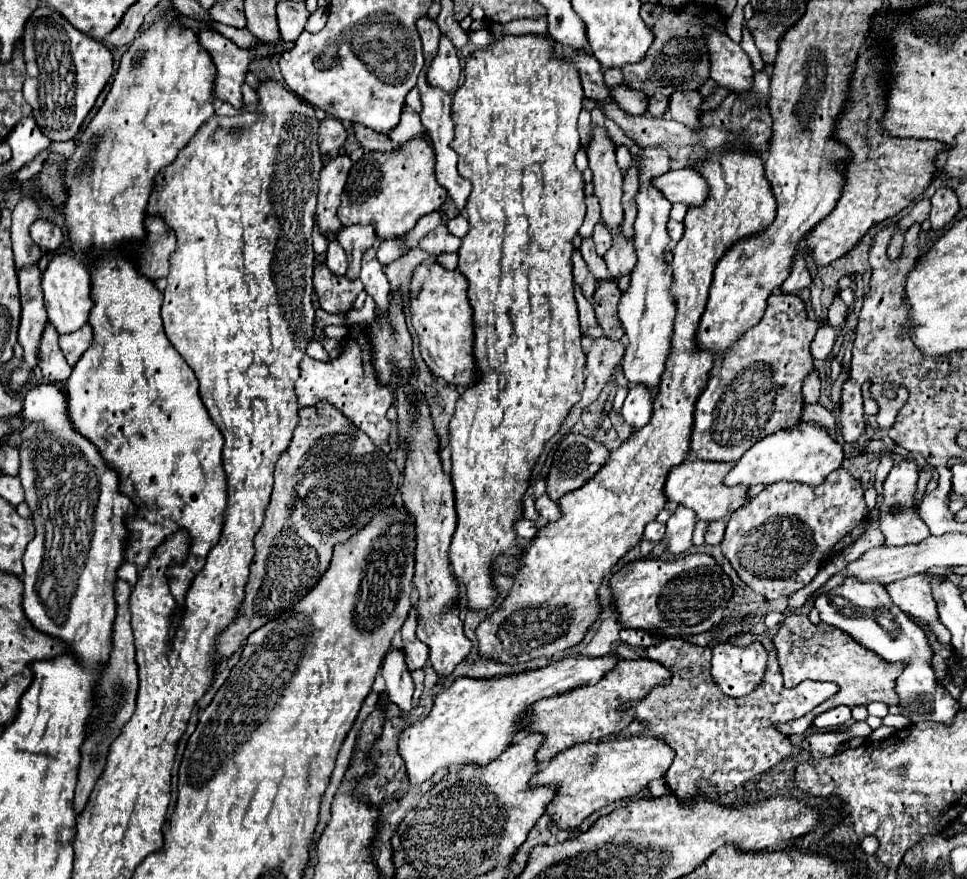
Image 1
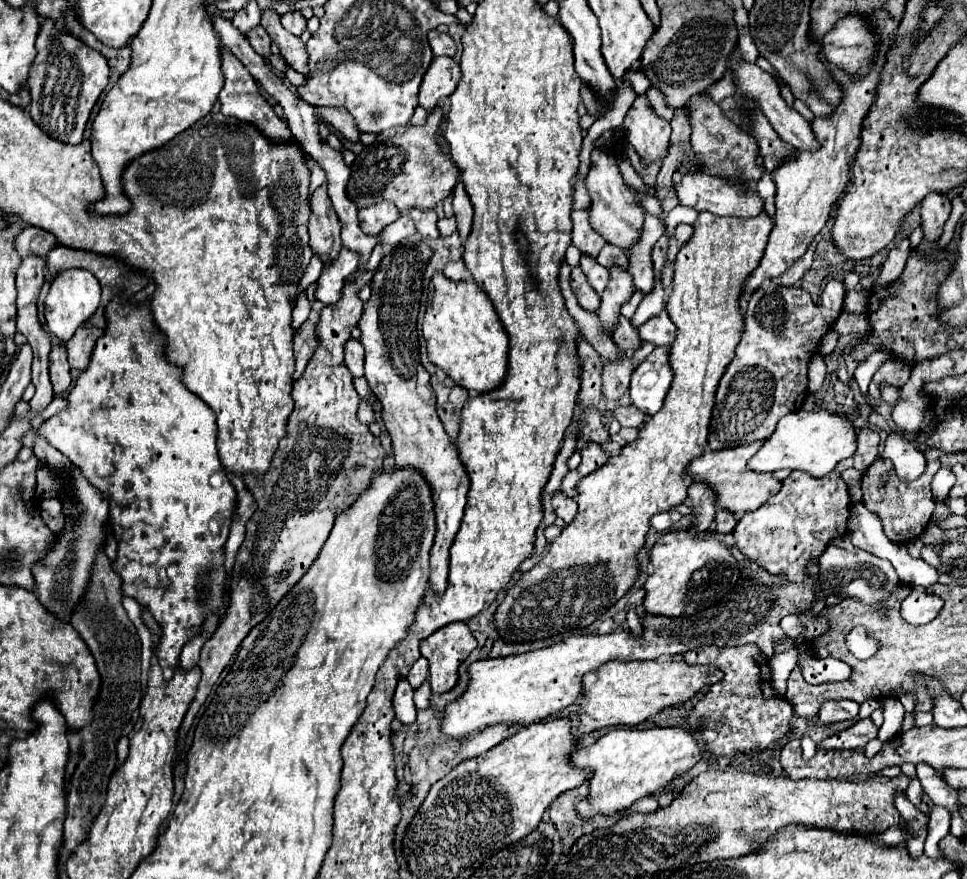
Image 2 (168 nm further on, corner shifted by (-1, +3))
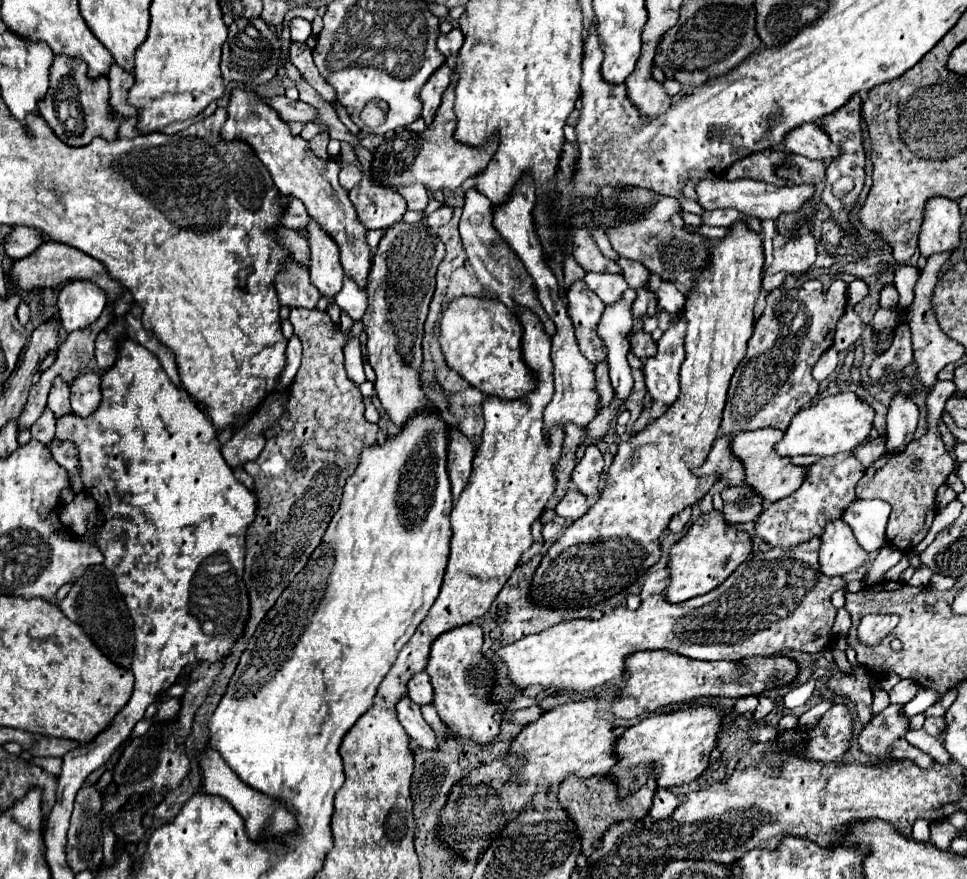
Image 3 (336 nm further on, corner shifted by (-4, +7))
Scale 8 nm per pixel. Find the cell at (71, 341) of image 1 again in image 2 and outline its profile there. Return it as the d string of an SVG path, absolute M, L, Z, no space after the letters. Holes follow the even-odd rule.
M81 326L73 340L69 340L65 344L67 348L67 354L69 354L69 364L71 368L75 370L85 370L89 366L89 360L91 360L91 354L93 354L93 348L95 348L95 340L103 334L103 330L95 330L95 328L85 328Z

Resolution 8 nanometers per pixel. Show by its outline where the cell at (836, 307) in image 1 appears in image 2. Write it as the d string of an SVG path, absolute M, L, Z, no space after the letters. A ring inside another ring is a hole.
M843 312L835 322L835 332L839 332L839 334L855 332L859 336L865 336L865 334L869 334L869 318L863 314Z

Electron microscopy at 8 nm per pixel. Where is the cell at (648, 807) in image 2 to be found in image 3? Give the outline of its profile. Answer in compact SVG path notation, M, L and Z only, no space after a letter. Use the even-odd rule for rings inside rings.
M568 776L560 784L558 804L564 808L564 812L570 814L572 822L576 824L576 828L580 832L580 840L582 840L582 854L588 856L610 824L614 824L616 820L646 816L650 806L652 806L652 798L654 798L656 790L658 790L658 786L656 786L654 778L650 778L638 792L634 792L626 798L618 798L616 796L616 784L608 776L592 776L586 780L580 780L576 776Z

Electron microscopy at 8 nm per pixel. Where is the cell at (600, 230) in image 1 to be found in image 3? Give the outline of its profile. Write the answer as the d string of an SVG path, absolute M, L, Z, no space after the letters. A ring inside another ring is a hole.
M618 258L616 264L622 268L622 276L624 276L624 280L628 282L630 288L636 290L636 288L640 288L640 286L644 286L648 282L650 272L640 262L628 260L628 258Z

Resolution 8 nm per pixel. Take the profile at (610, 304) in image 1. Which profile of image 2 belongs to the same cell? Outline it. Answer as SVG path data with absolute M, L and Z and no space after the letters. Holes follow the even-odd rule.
M621 316L621 320L619 320L619 324L617 324L617 328L613 330L613 342L623 350L623 352L635 352L635 350L639 350L641 348L641 338L639 338L639 332L637 332L637 328L627 320L627 318L623 318Z

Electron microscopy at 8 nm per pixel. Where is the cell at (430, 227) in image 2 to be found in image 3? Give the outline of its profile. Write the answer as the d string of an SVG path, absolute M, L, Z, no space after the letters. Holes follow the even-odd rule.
M410 184L410 186L400 186L398 188L400 196L404 196L404 200L408 202L408 210L414 210L414 212L424 212L430 198L428 198L428 192L422 184Z

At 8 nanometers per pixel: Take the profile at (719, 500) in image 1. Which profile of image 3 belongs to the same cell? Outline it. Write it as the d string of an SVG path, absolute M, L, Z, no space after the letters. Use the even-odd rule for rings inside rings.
M764 428L764 430L754 430L754 432L742 432L742 434L734 436L730 442L732 454L744 466L746 486L750 486L764 502L776 502L780 498L786 498L788 494L792 494L794 490L800 488L800 484L804 482L804 476L806 476L802 466L794 466L790 462L790 458L782 458L774 452L774 444L782 438L782 434L784 432L780 432L780 430Z

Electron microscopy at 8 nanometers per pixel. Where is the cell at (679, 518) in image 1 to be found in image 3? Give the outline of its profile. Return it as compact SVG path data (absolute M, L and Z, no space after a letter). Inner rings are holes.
M718 438L708 454L708 460L696 470L696 476L718 476L724 480L726 488L738 486L744 480L744 468L730 452L730 438Z

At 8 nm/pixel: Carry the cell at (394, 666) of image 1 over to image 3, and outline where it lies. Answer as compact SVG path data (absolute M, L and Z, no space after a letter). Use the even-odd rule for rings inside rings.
M404 696L396 704L396 710L398 710L398 720L404 726L404 730L408 732L408 736L412 736L418 742L418 746L422 746L426 750L434 750L436 748L436 734L424 722L424 718L420 714L420 706L412 704L412 700L408 696Z

